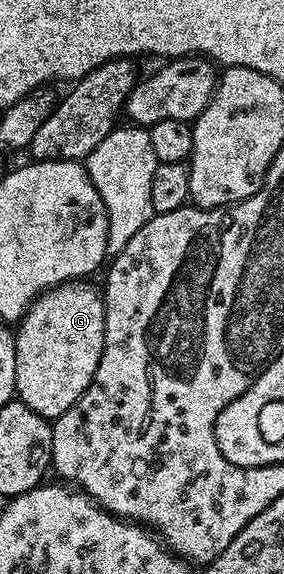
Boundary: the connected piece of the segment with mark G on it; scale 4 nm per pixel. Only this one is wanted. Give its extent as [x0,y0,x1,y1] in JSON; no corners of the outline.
[17,282,105,418]

